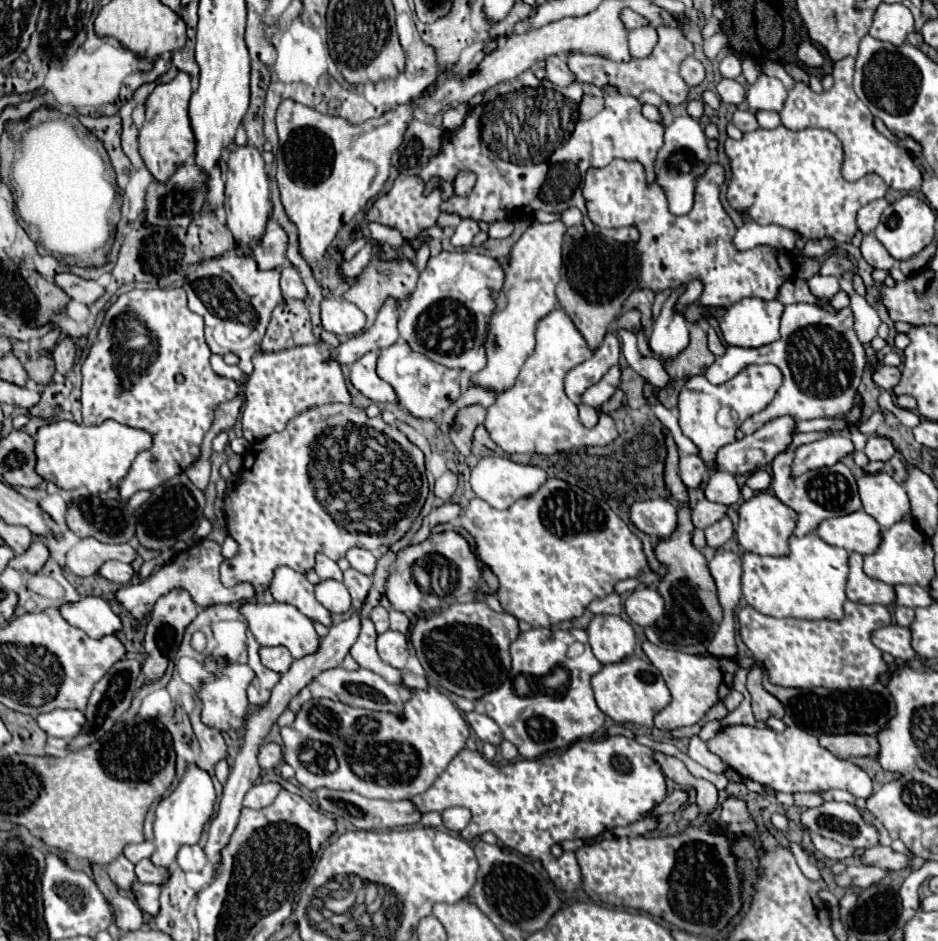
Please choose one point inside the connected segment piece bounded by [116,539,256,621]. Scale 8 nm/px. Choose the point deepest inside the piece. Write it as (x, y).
(196, 569)

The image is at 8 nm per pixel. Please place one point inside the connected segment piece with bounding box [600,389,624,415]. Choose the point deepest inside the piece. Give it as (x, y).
(614, 403)

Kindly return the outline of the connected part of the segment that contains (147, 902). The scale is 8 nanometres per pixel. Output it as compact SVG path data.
M136 881L132 885L132 893L140 905L142 911L156 915L158 913L158 895L160 895L160 887L152 885L152 883L140 883Z

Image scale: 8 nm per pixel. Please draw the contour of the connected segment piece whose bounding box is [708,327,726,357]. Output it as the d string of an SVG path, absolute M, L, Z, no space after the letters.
M710 327L708 329L708 349L716 355L716 357L720 357L724 351L726 351L726 347L720 343L720 339L718 339L718 335L716 335L716 331Z

